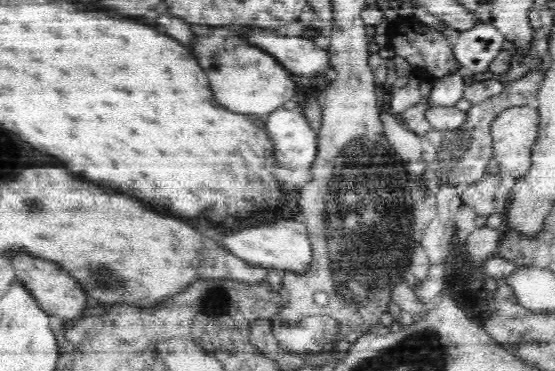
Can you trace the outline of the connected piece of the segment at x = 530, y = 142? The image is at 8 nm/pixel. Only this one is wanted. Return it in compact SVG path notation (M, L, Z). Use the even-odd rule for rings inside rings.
M535 104L509 107L500 112L491 125L493 157L500 171L508 171L514 178L522 178L531 166L531 151L538 137L539 113Z

